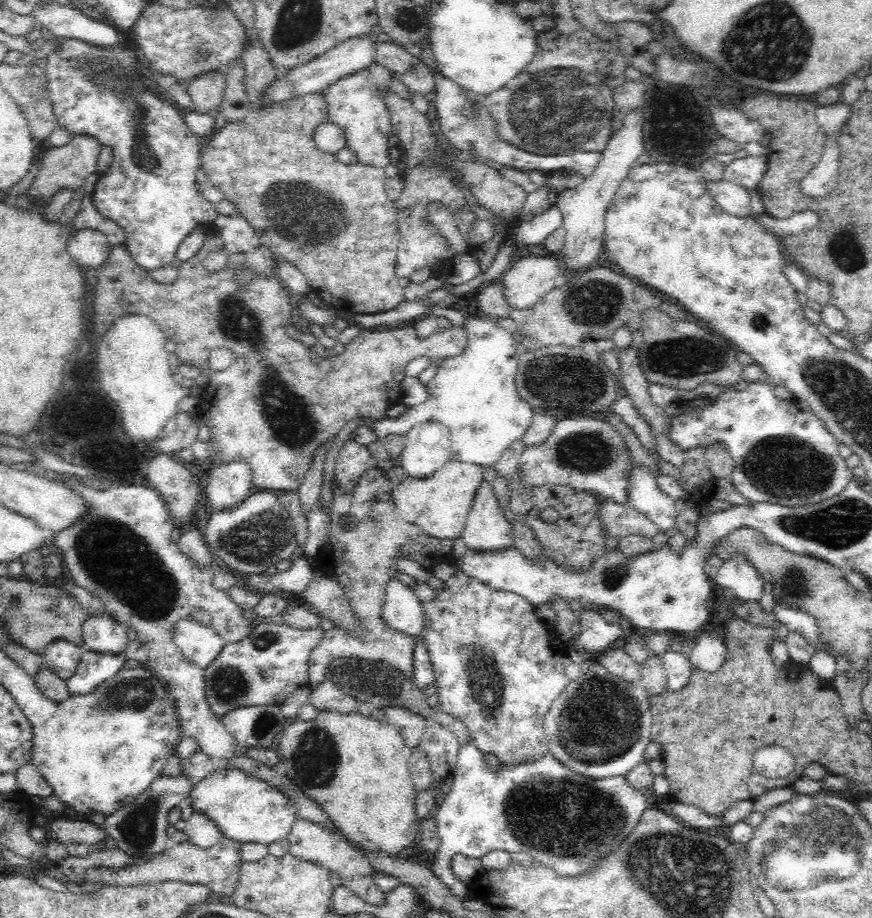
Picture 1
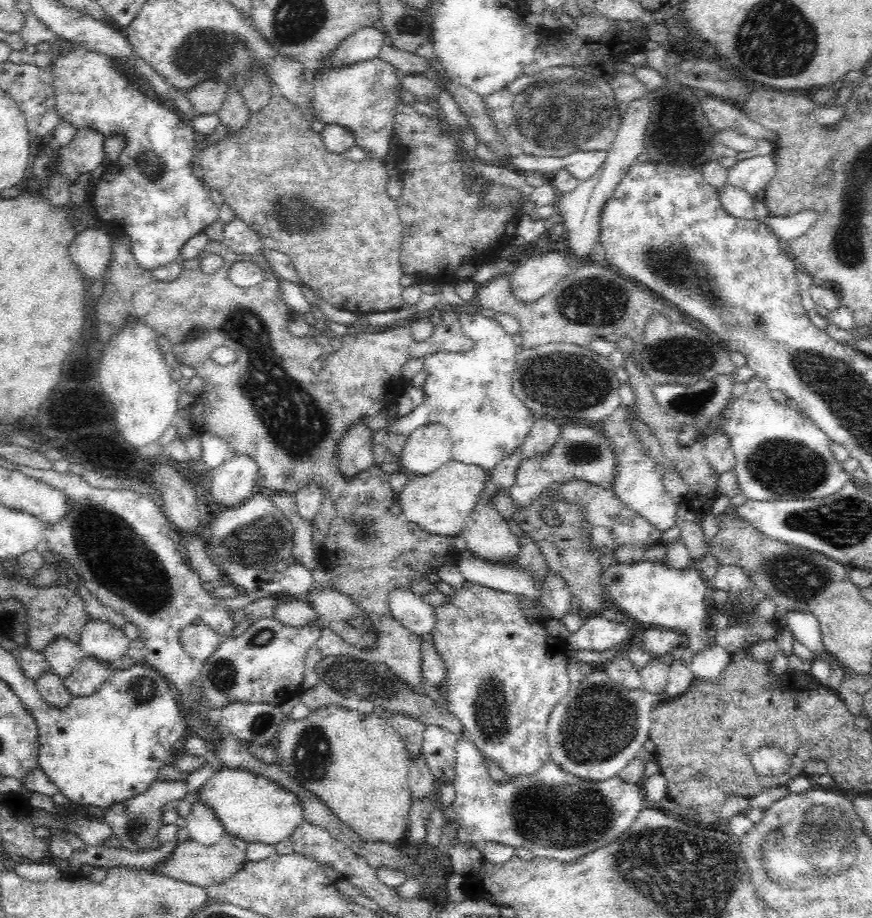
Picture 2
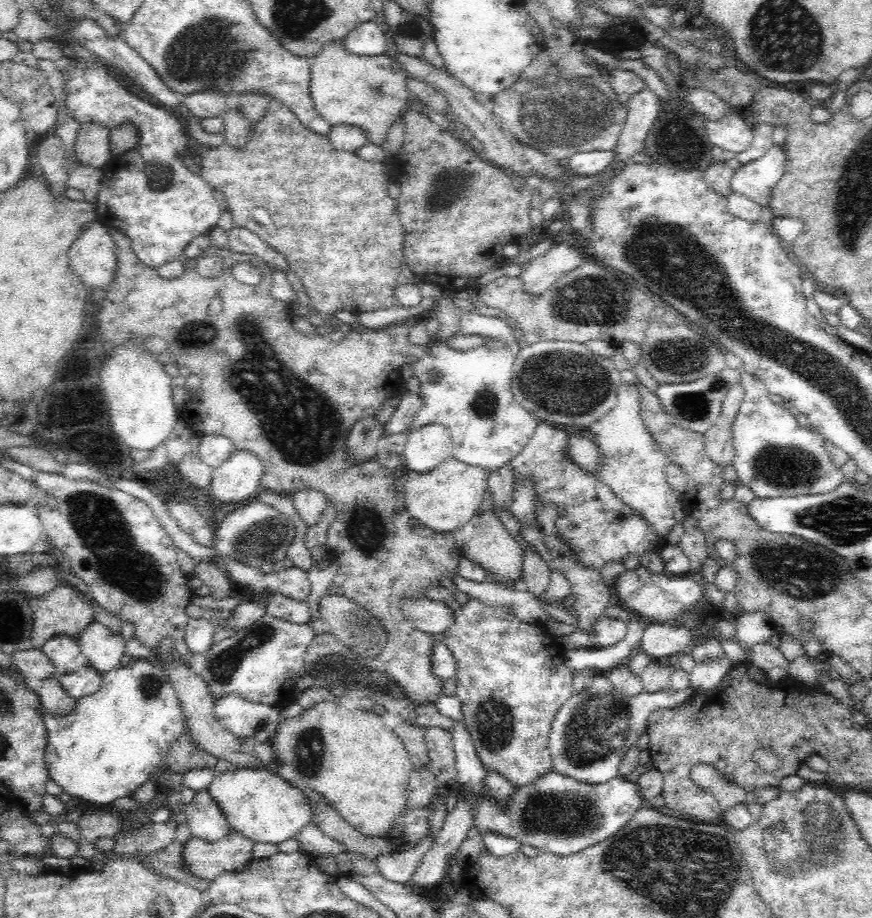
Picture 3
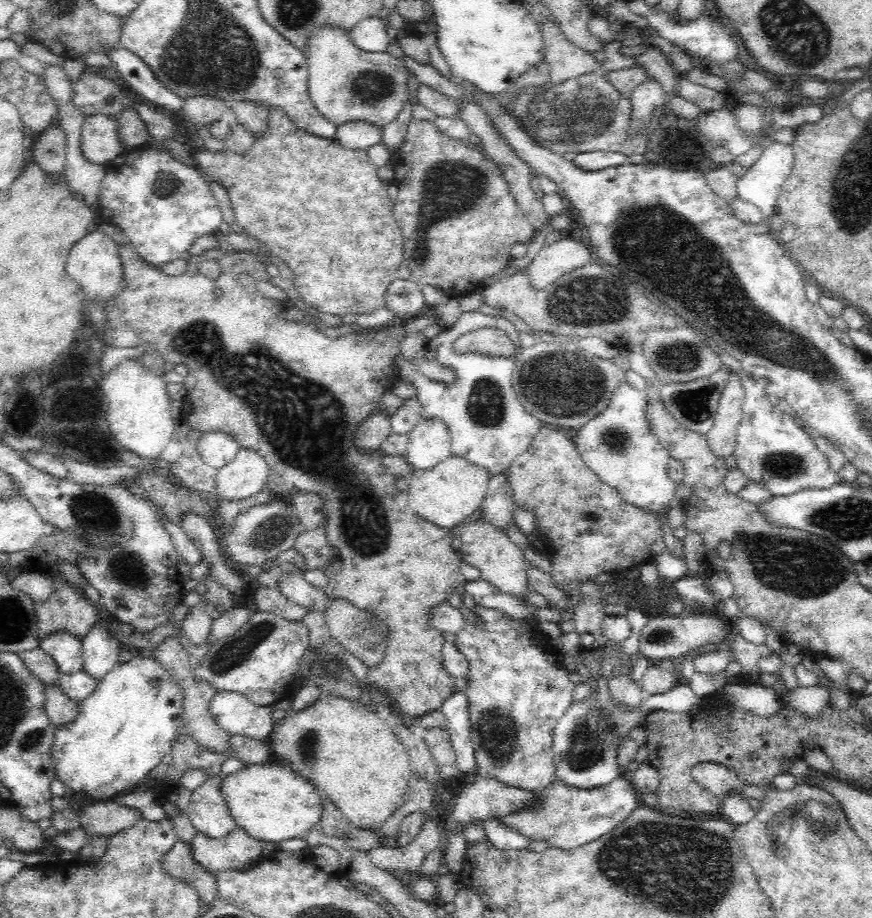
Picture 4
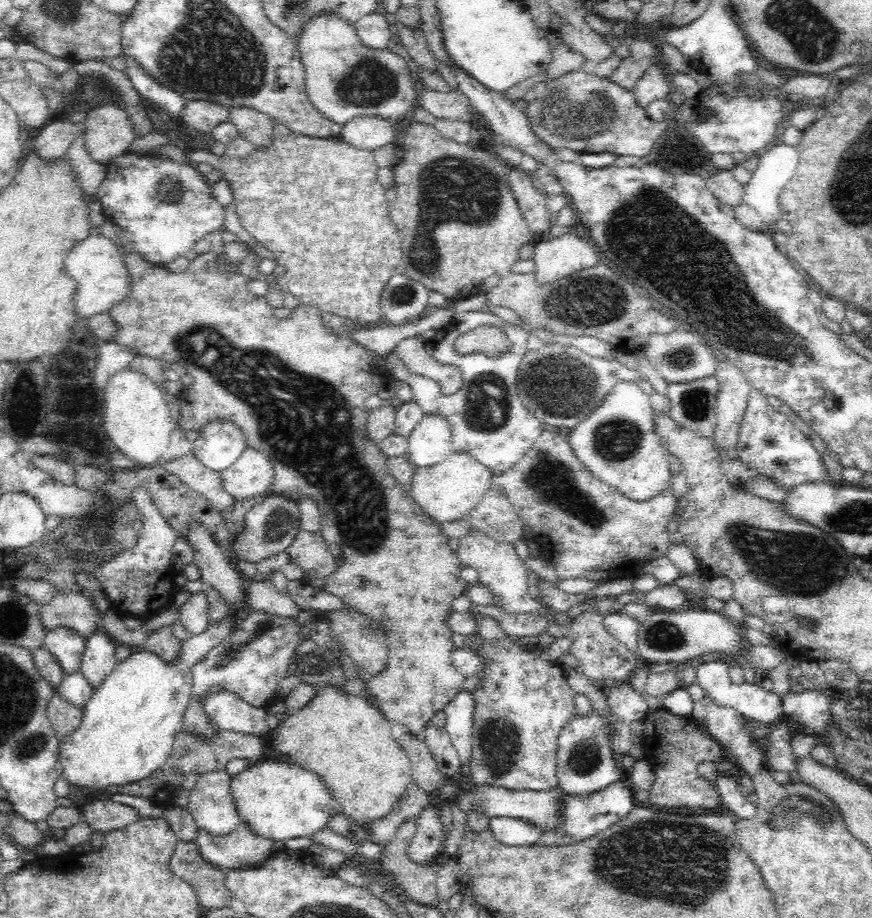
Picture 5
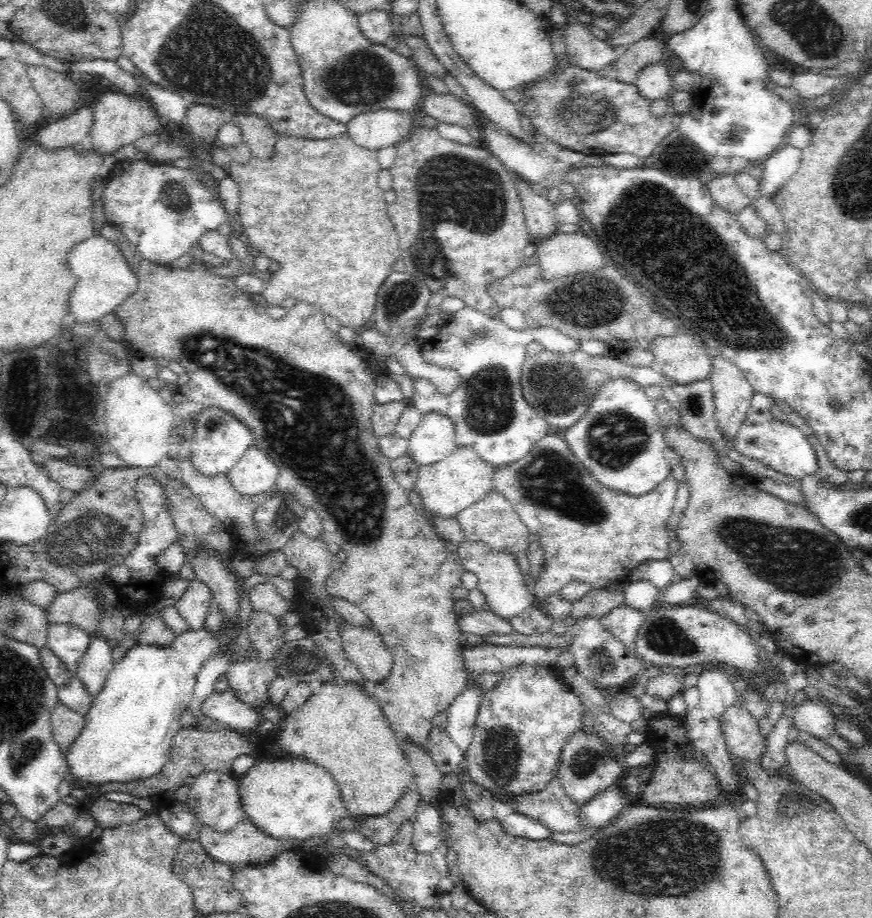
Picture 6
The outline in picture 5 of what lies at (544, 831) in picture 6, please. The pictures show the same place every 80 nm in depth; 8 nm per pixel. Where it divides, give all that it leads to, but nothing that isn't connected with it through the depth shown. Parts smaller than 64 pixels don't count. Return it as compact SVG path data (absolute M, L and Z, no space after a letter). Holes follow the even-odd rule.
M493 816L489 822L489 828L500 842L510 846L537 843L544 833L544 829L527 820L511 816Z

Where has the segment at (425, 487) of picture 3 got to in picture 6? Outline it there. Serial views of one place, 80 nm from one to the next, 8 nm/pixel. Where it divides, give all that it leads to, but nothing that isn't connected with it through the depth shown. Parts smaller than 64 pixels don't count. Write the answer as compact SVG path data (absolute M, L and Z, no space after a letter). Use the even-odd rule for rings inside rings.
M457 446L446 458L419 468L415 491L428 510L432 510L436 515L452 518L493 490L495 470L496 467L482 460L471 446Z

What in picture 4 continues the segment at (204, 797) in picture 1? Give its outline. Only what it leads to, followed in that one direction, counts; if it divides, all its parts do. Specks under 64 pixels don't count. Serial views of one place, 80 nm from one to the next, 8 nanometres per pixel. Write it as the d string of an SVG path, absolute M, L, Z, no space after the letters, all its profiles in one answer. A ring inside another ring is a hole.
M283 761L245 766L224 779L222 793L237 826L252 838L266 843L303 838L308 831L319 826L326 800L312 781L304 779Z

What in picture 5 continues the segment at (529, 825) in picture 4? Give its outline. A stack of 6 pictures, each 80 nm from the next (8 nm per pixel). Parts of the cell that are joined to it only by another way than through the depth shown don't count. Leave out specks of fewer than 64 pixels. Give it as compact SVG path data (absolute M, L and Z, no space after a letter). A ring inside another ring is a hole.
M626 778L610 784L606 789L586 794L584 798L575 798L574 796L564 796L561 808L563 808L563 825L557 830L558 834L570 834L576 836L579 841L590 838L606 828L610 828L614 822L624 818L634 805L634 790L629 786Z

